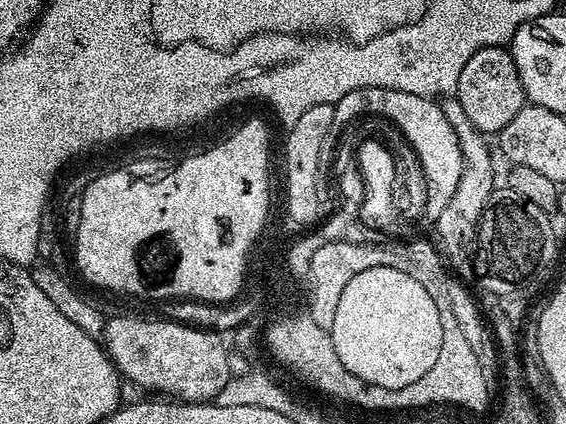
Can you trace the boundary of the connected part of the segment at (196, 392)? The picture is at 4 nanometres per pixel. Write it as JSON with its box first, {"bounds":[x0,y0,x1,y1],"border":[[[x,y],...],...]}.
{"bounds":[103,316,231,404],"border":[[[109,316],[104,321],[103,347],[118,373],[128,383],[149,392],[162,392],[162,397],[186,404],[204,404],[216,401],[218,394],[231,378],[227,368],[230,349],[216,331],[204,332],[201,328],[188,328],[173,320],[140,320],[137,316]]]}

